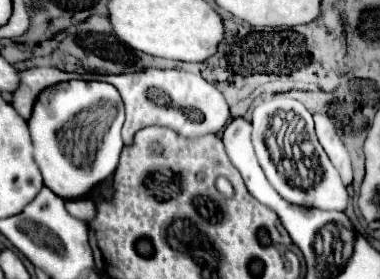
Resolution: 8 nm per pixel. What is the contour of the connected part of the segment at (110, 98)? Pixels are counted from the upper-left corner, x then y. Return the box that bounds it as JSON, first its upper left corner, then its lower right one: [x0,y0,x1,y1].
[27,81,125,199]

